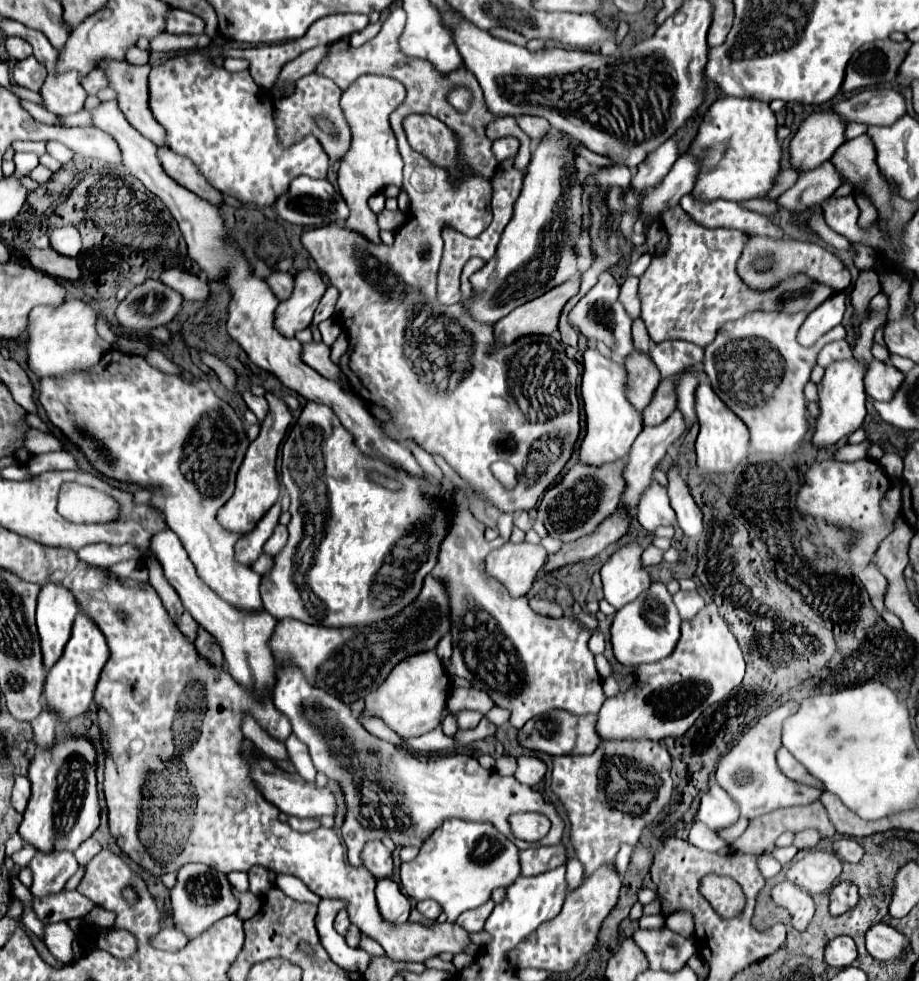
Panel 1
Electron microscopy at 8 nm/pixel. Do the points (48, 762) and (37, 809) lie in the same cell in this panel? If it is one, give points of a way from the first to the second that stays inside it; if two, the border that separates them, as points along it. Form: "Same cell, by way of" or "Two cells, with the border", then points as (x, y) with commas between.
Same cell, by way of (46, 800)

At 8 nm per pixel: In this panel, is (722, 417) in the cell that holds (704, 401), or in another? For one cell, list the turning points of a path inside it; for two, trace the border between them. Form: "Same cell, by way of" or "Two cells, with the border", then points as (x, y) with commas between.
Same cell, by way of (706, 412)

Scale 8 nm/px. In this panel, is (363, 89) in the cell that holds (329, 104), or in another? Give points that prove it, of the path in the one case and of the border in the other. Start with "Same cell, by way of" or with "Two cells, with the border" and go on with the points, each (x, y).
Two cells, with the border (339, 164), (351, 144), (349, 125), (347, 125), (347, 120), (340, 106), (342, 91)

